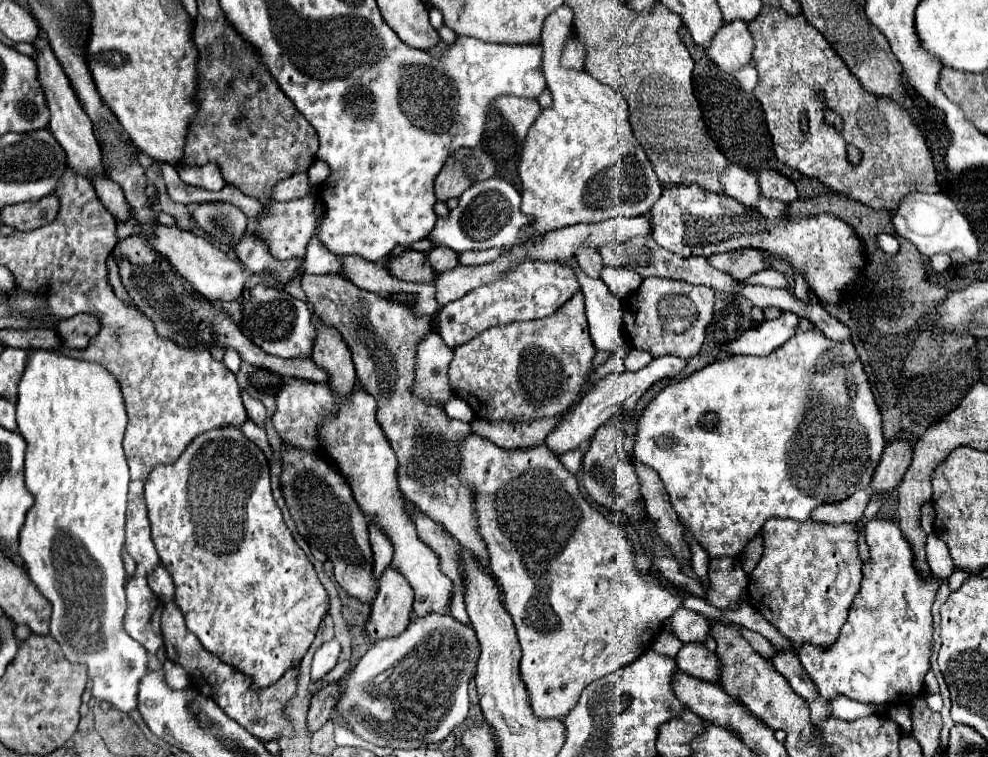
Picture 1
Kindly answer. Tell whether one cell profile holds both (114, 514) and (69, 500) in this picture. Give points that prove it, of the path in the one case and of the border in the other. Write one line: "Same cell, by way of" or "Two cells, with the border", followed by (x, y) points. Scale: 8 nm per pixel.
Same cell, by way of (71, 512)

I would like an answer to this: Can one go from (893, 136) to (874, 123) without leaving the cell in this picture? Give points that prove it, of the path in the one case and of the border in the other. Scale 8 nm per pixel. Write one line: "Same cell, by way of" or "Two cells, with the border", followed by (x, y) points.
Same cell, by way of (889, 145)

